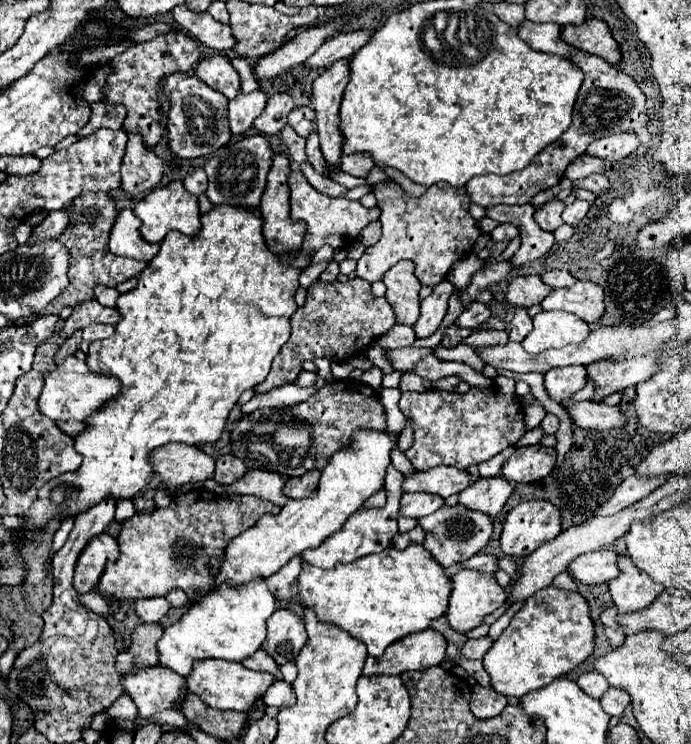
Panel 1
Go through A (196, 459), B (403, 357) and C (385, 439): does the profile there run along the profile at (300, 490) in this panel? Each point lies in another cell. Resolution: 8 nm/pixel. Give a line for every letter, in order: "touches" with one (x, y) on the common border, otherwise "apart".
A: apart
B: apart
C: touches (310, 492)

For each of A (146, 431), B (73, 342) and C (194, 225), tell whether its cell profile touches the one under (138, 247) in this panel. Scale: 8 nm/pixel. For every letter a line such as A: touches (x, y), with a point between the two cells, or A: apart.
A: touches (156, 255)
B: apart
C: touches (139, 231)

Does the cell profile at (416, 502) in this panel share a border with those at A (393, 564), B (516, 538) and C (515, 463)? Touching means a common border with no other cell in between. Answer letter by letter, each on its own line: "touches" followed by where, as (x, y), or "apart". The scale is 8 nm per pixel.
A: apart
B: apart
C: apart

